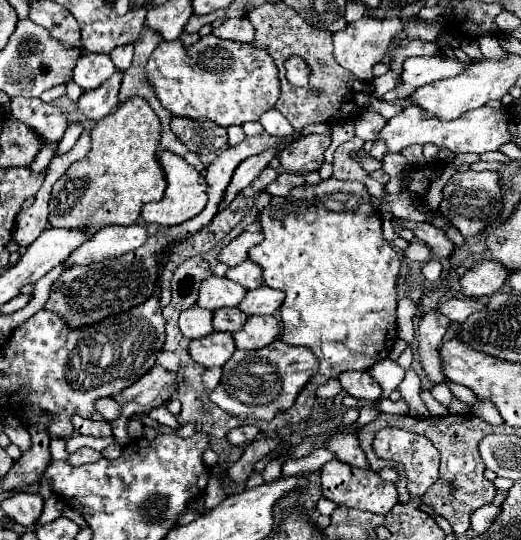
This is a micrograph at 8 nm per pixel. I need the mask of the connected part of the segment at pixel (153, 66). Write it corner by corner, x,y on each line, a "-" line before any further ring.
214,34
202,36
192,46
184,46
180,40
162,42
146,64
146,78
154,86
160,104
174,116
216,122
222,128
258,120
274,108
280,96
276,62
272,62
268,50
252,42
222,40

